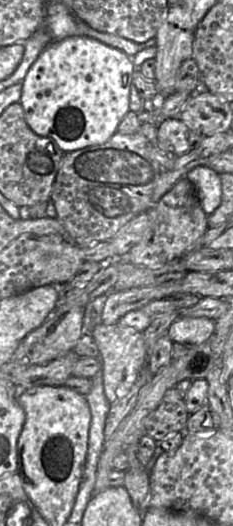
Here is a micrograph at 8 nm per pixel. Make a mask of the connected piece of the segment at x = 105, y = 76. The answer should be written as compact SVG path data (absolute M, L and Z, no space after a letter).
M85 35L51 41L39 54L22 81L19 103L29 127L36 134L55 140L65 153L106 142L130 111L130 86L135 66L129 56L132 55Z

